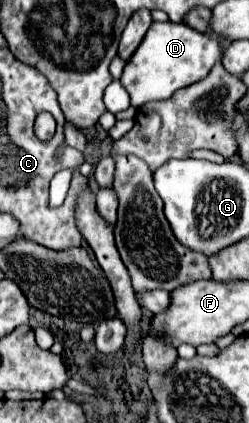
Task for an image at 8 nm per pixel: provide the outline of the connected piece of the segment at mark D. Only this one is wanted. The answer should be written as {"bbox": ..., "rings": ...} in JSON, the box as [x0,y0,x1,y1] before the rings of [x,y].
{"bbox":[121,22,221,108],"rings":[[[153,22],[147,38],[139,44],[139,50],[135,50],[121,74],[121,84],[131,96],[131,106],[141,108],[151,100],[167,100],[175,90],[205,78],[215,66],[215,60],[221,58],[219,46],[221,42],[217,38],[191,30],[183,22]]]}

